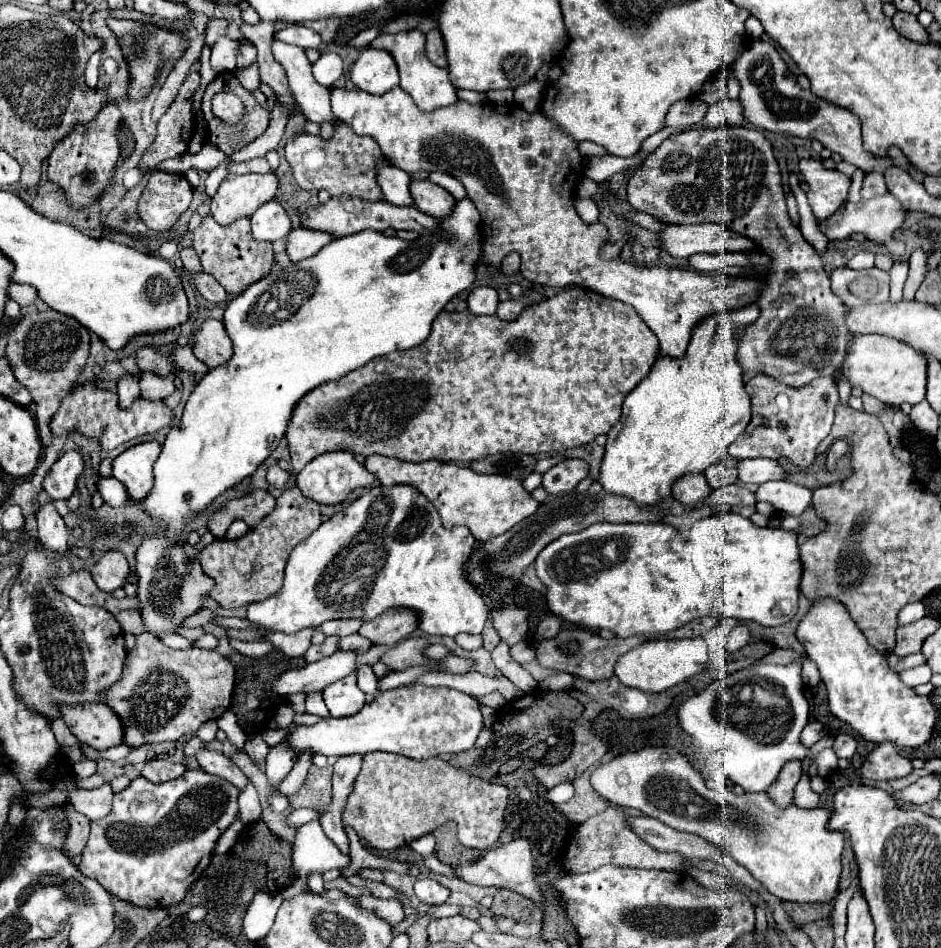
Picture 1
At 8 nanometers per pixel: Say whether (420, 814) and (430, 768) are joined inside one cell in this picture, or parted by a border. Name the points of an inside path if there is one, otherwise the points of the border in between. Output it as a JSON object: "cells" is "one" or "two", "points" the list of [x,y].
{"cells":"one","points":[[428,792]]}

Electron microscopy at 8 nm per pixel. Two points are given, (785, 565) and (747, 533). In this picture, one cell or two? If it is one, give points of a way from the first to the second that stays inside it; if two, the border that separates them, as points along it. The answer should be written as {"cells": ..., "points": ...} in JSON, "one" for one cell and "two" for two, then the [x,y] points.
{"cells":"one","points":[[762,556]]}

